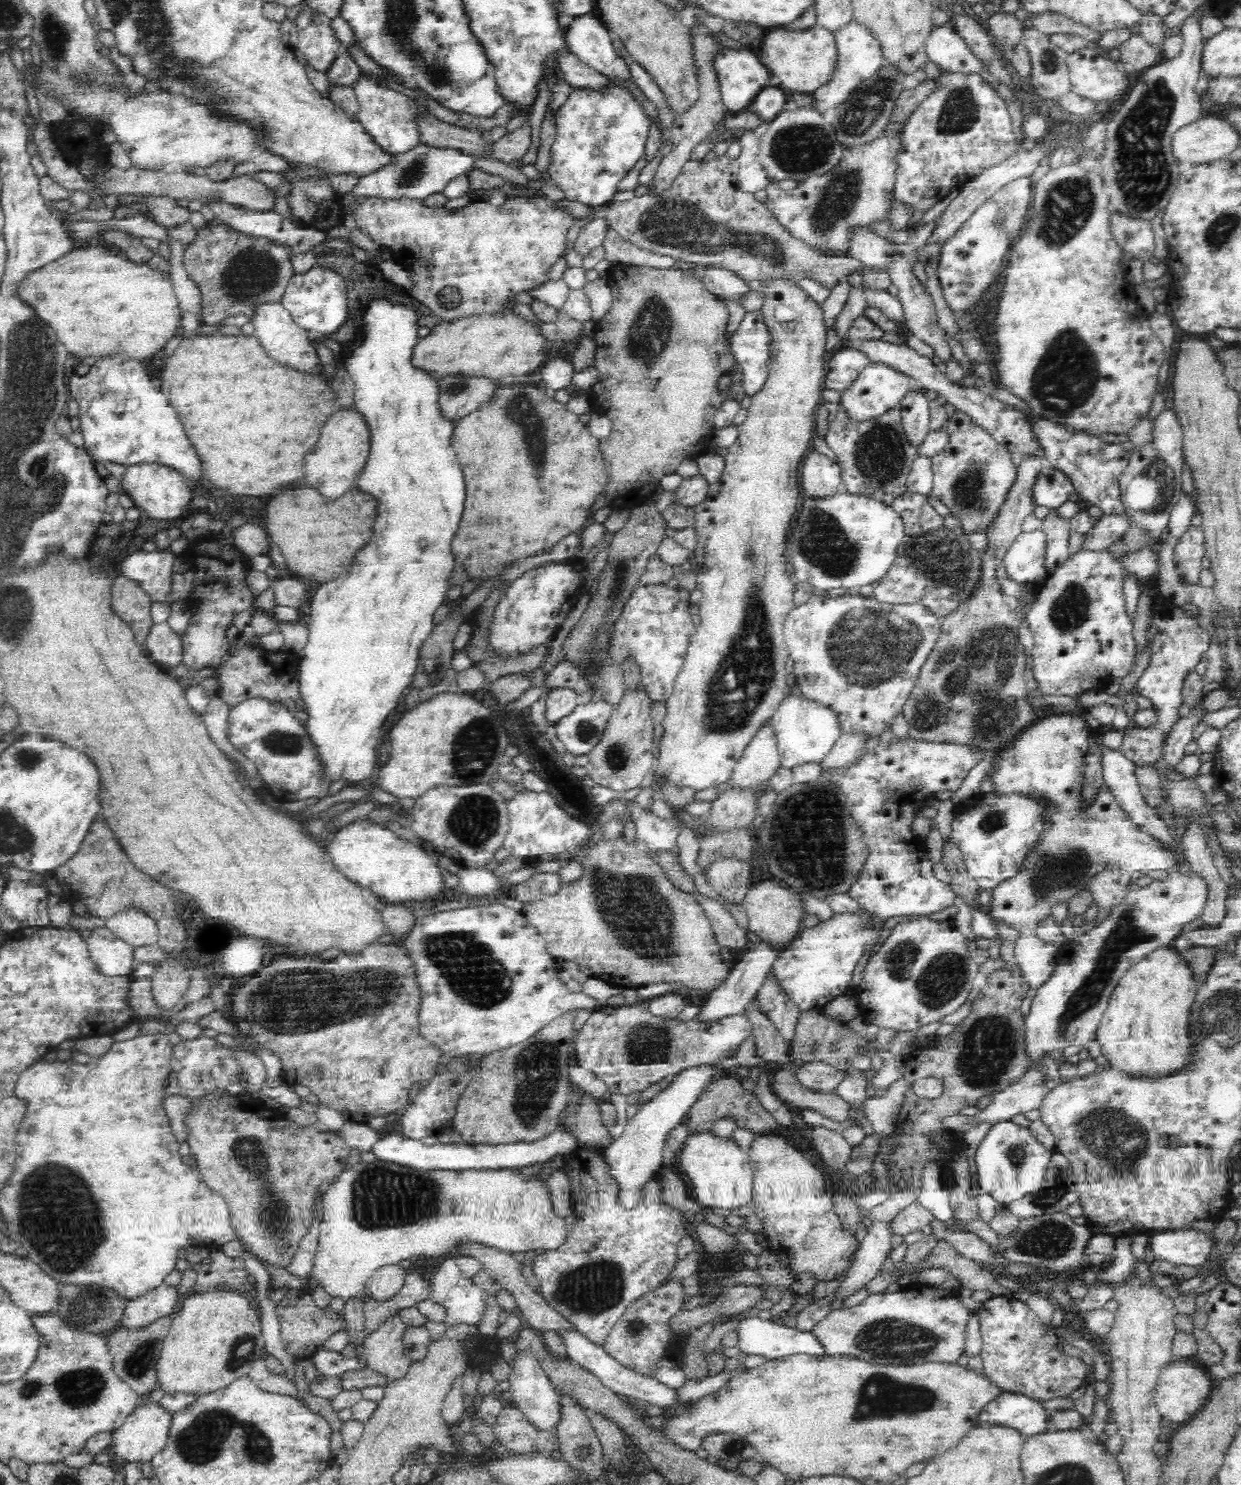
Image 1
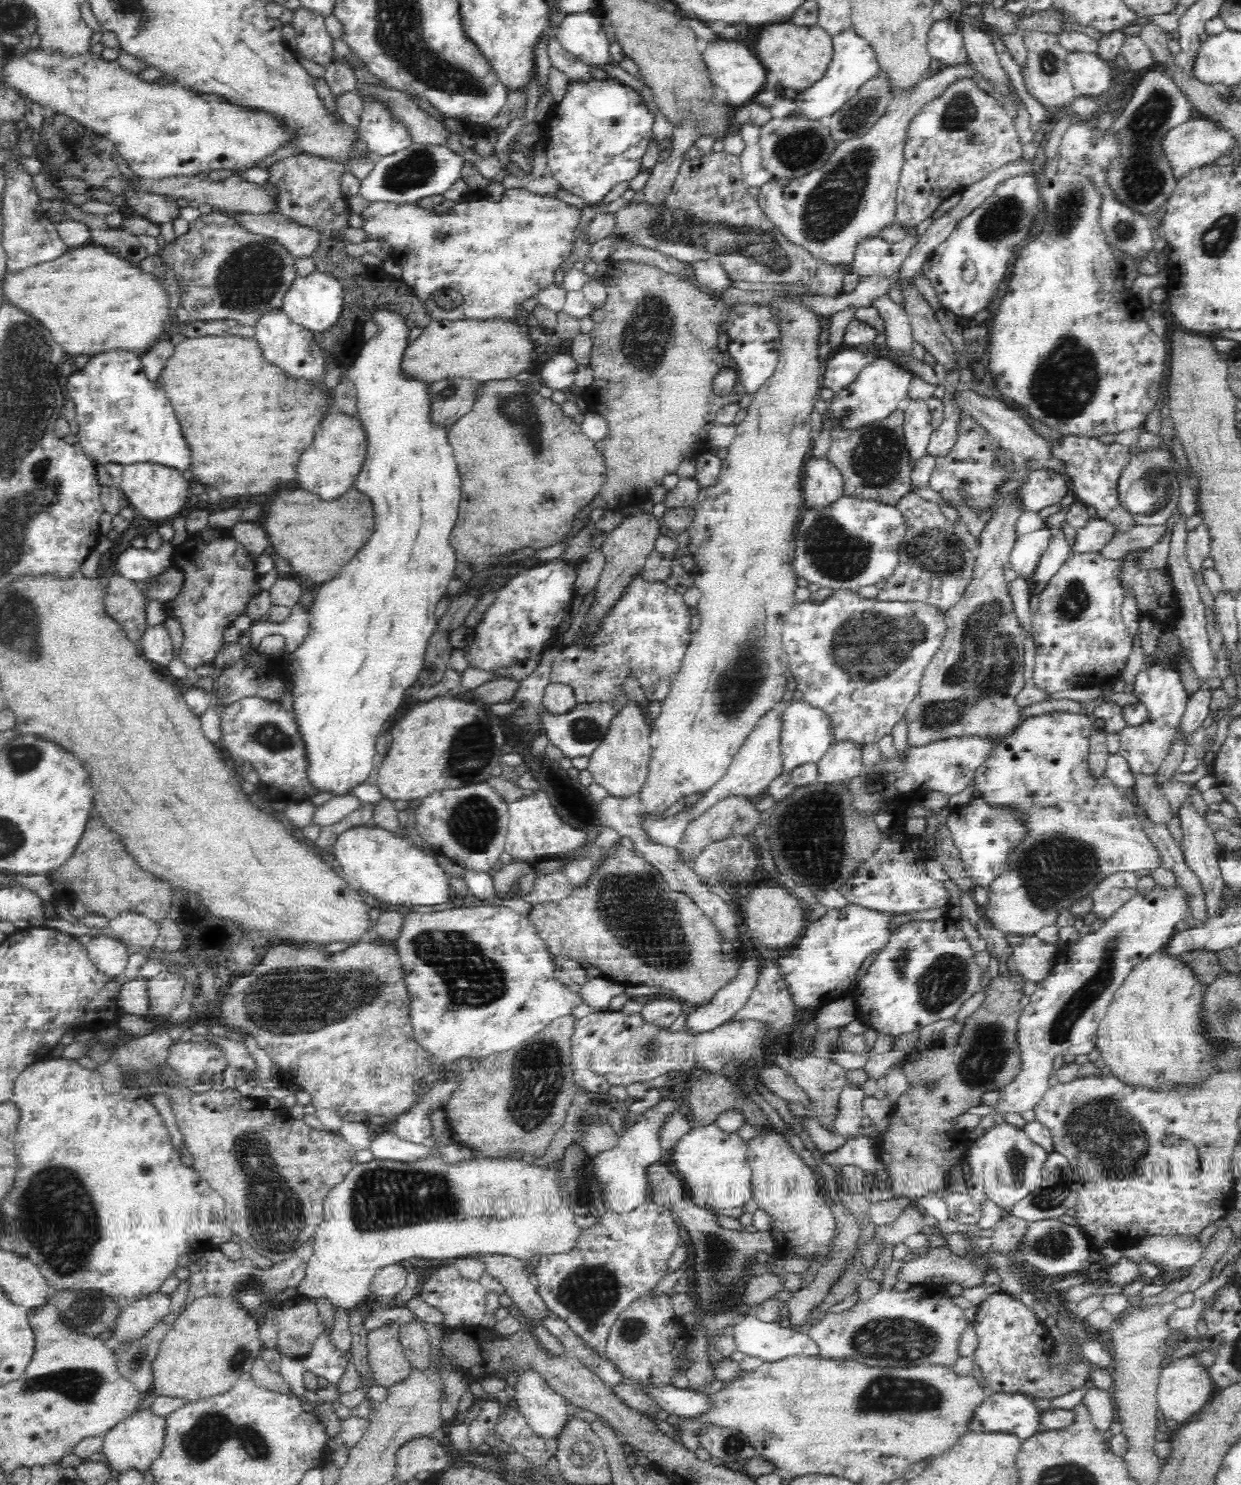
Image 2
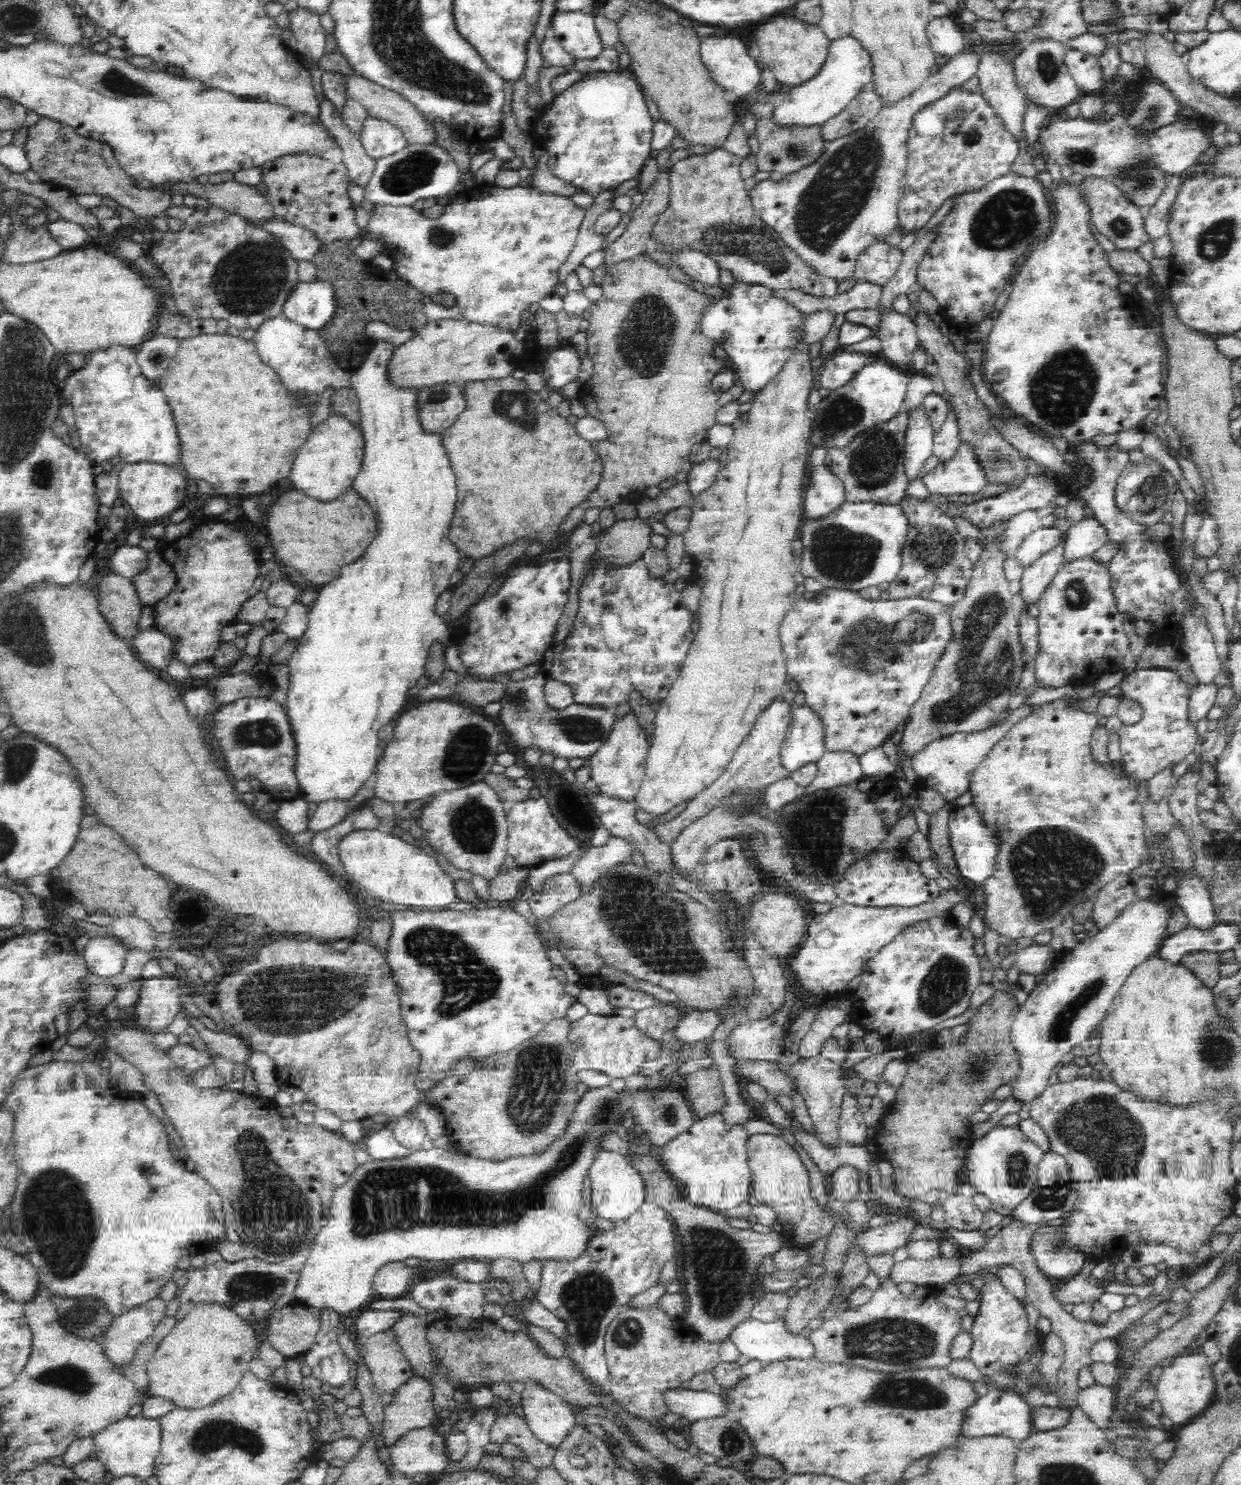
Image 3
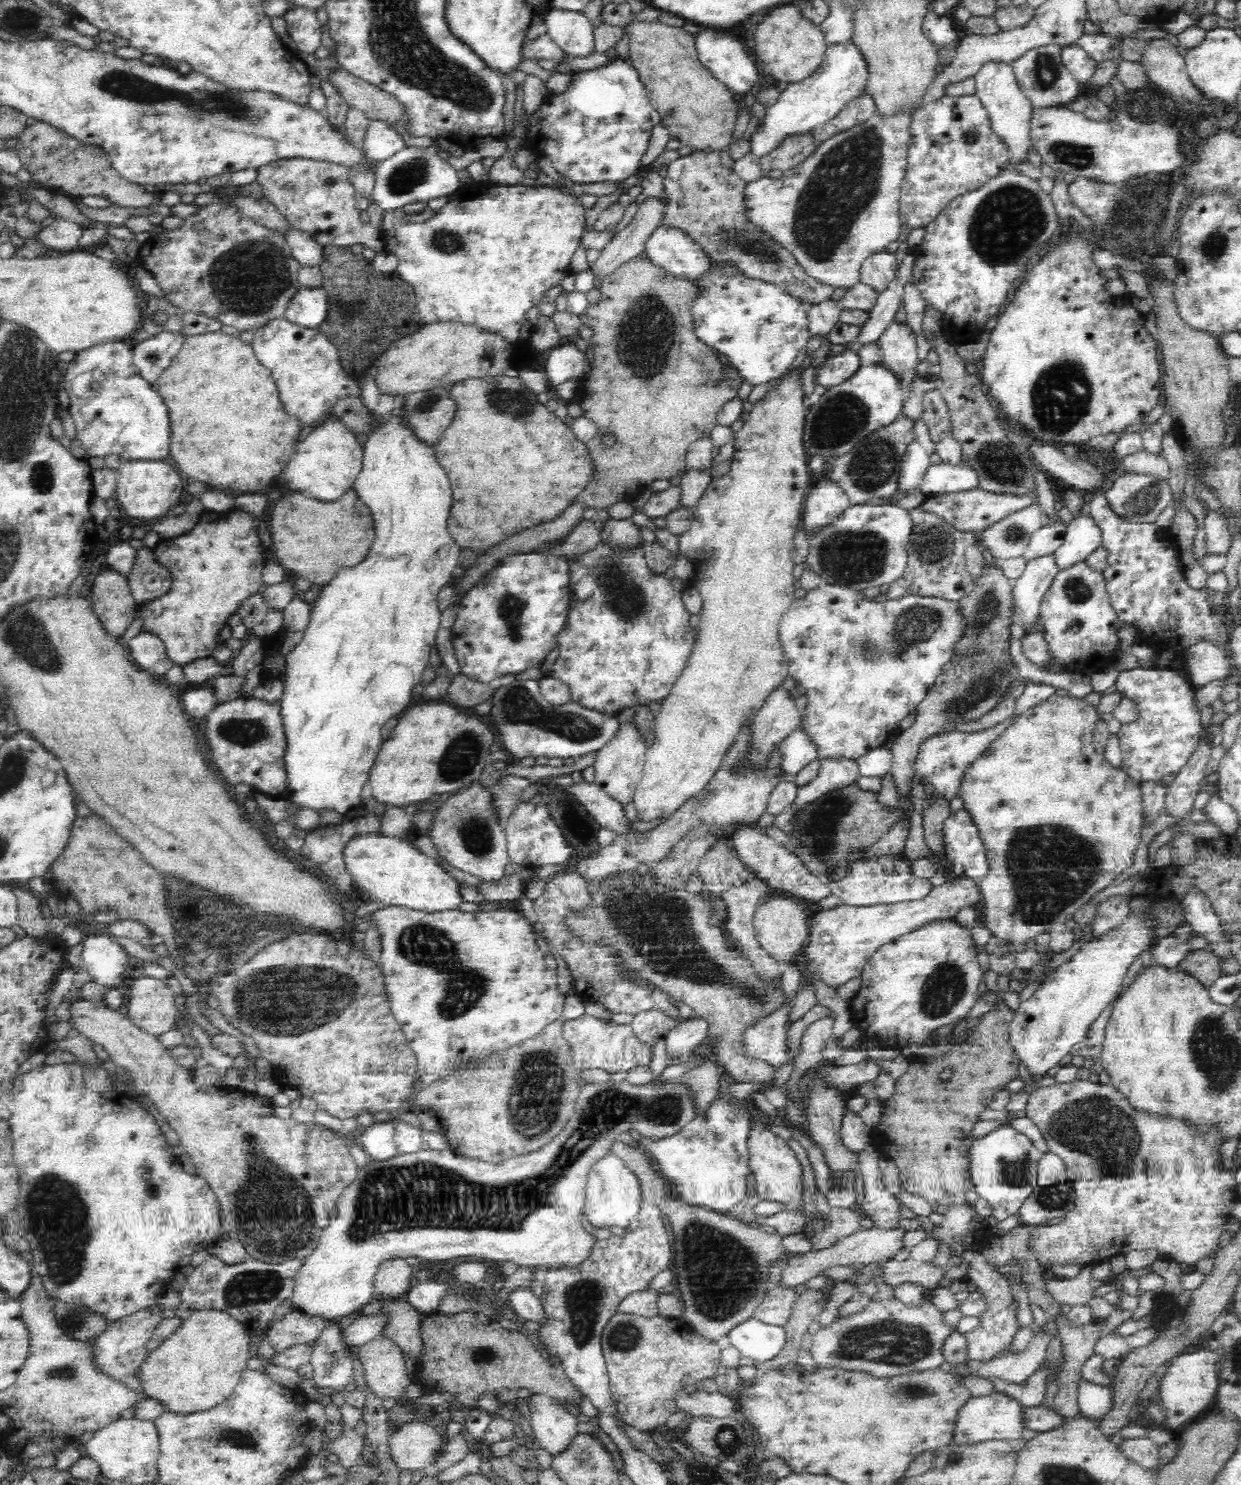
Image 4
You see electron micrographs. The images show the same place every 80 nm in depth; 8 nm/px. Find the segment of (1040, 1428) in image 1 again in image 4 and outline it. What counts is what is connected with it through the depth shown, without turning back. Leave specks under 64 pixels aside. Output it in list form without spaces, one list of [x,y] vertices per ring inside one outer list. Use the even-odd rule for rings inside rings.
[[[998,1391],[988,1394],[988,1396],[972,1397],[958,1412],[953,1442],[977,1443],[986,1439],[1006,1439],[1009,1441],[1028,1436],[1027,1430],[1024,1428],[1022,1408],[1020,1401]]]

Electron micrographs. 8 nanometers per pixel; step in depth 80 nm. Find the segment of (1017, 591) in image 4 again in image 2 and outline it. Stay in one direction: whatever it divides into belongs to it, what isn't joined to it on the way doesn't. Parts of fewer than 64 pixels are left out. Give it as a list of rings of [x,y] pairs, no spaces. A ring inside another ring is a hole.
[[[1060,525],[1045,526],[1044,528],[1049,532],[1049,541],[1047,549],[1038,562],[1037,574],[1028,581],[1031,595],[1042,592],[1042,589],[1050,582],[1071,553],[1071,547],[1068,545]]]

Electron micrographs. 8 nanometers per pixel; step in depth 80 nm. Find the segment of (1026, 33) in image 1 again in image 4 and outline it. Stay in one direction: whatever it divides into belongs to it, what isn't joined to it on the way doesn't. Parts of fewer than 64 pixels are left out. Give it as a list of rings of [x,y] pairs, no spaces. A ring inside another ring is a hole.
[[[1059,44],[1037,46],[1024,51],[1011,62],[1018,87],[1034,109],[1062,107],[1073,102],[1080,92],[1079,82],[1062,63],[1062,48]]]

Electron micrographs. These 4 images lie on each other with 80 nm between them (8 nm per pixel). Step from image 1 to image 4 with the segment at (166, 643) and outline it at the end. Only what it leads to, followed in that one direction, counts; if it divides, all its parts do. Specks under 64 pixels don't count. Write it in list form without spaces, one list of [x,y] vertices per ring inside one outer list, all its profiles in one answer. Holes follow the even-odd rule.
[[[141,630],[127,644],[130,645],[132,660],[138,664],[139,668],[158,676],[158,678],[162,678],[175,663],[168,658],[164,640],[150,632]]]

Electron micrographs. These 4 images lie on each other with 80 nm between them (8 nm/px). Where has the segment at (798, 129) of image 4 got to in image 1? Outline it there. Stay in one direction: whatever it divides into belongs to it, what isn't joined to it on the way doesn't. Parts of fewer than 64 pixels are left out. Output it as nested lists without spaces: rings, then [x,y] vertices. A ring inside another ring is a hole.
[[[853,18],[844,26],[838,27],[833,35],[838,47],[838,70],[830,84],[826,84],[826,87],[819,89],[817,93],[812,95],[813,98],[816,98],[814,109],[818,109],[822,114],[830,108],[837,107],[846,97],[849,97],[850,92],[859,86],[859,82],[876,74],[878,68],[885,61],[882,45],[876,35],[856,19]]]

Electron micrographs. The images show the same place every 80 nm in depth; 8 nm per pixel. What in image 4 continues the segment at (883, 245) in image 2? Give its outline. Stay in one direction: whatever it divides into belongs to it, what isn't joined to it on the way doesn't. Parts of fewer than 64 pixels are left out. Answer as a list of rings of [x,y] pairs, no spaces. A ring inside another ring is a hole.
[[[880,249],[869,254],[860,265],[859,280],[868,286],[872,286],[878,293],[884,292],[888,284],[896,276],[898,270],[898,258],[896,253]]]

